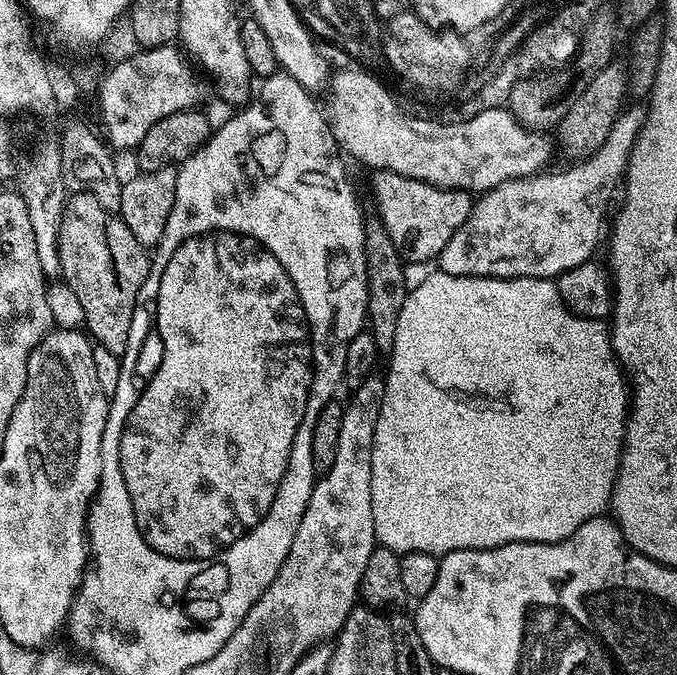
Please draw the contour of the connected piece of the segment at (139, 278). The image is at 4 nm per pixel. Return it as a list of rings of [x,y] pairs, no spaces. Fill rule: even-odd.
[[[84,190],[77,196],[69,195],[64,204],[61,226],[57,231],[58,258],[61,260],[59,275],[67,288],[74,290],[84,315],[83,327],[96,344],[106,346],[110,354],[121,357],[129,341],[130,322],[140,300],[143,283],[146,282],[149,268],[149,253],[130,234],[130,226],[113,209],[106,207],[103,200]]]

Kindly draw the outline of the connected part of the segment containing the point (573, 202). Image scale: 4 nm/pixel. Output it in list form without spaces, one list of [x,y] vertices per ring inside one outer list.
[[[598,149],[591,156],[581,159],[569,172],[552,172],[549,176],[537,174],[507,180],[483,193],[473,203],[470,214],[462,226],[446,242],[438,257],[439,271],[455,276],[493,276],[499,280],[512,280],[516,276],[543,276],[557,278],[591,261],[596,247],[601,247],[600,231],[605,231],[604,215],[612,195],[617,195],[622,177],[628,171],[632,152],[602,152]]]

